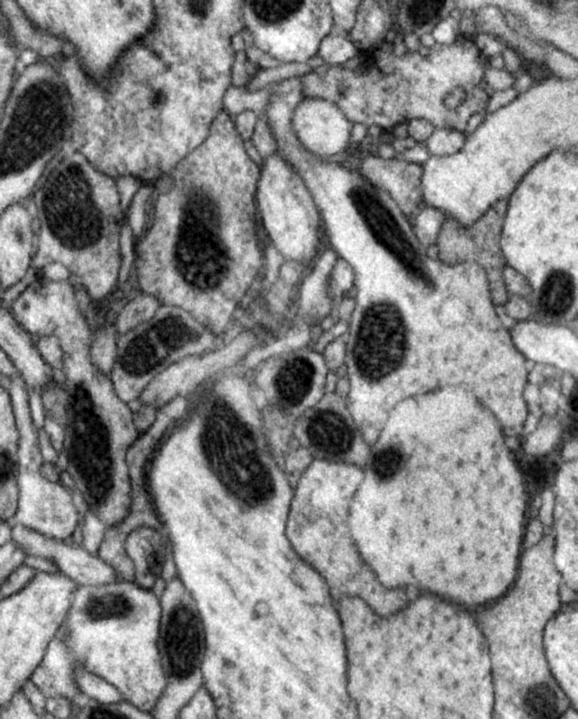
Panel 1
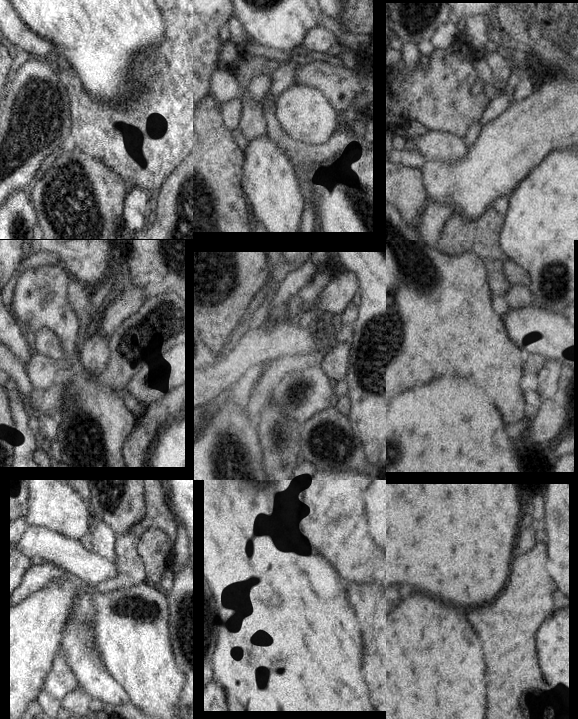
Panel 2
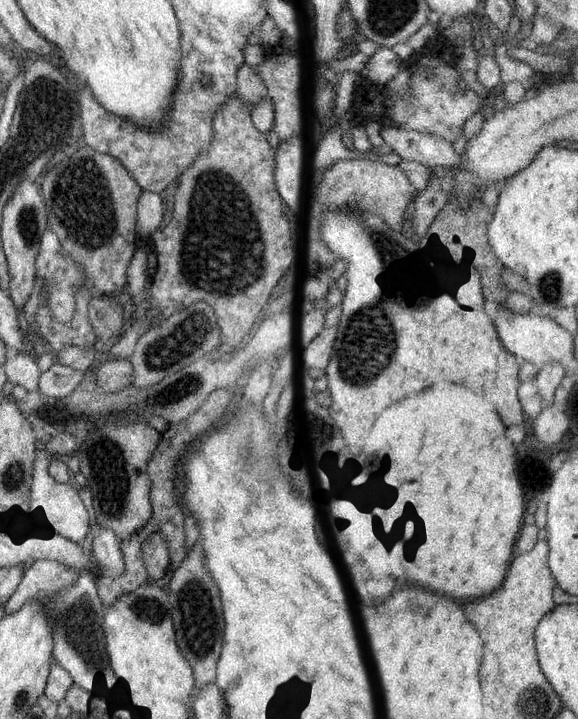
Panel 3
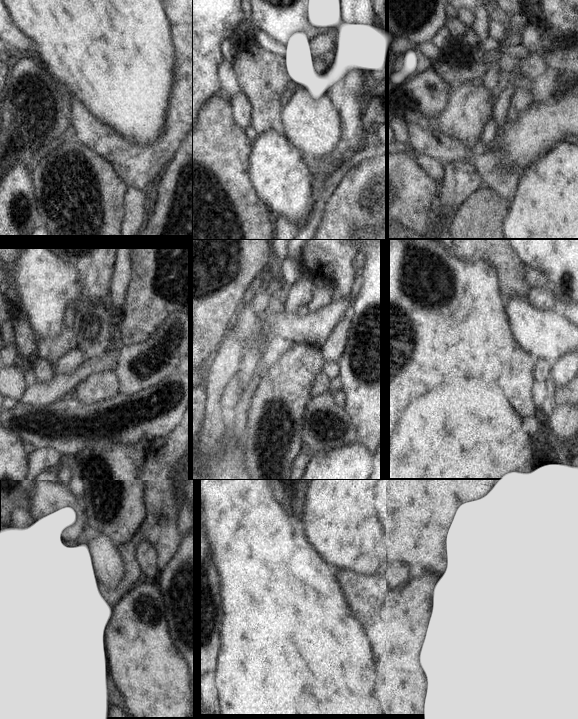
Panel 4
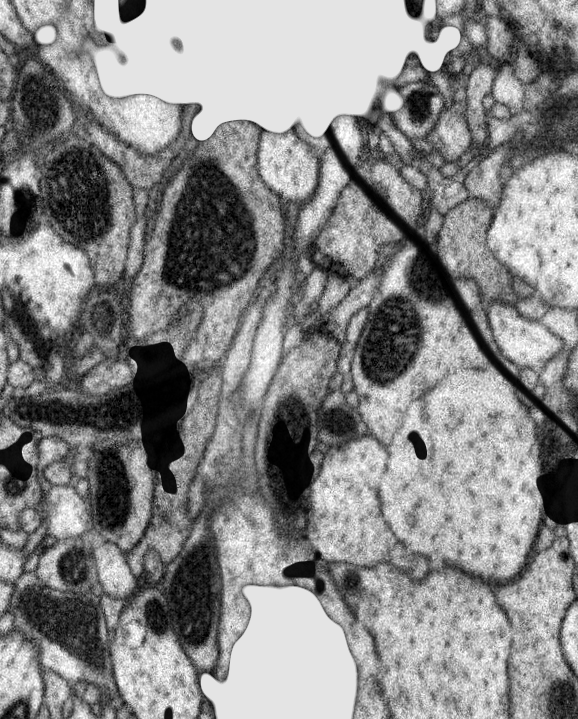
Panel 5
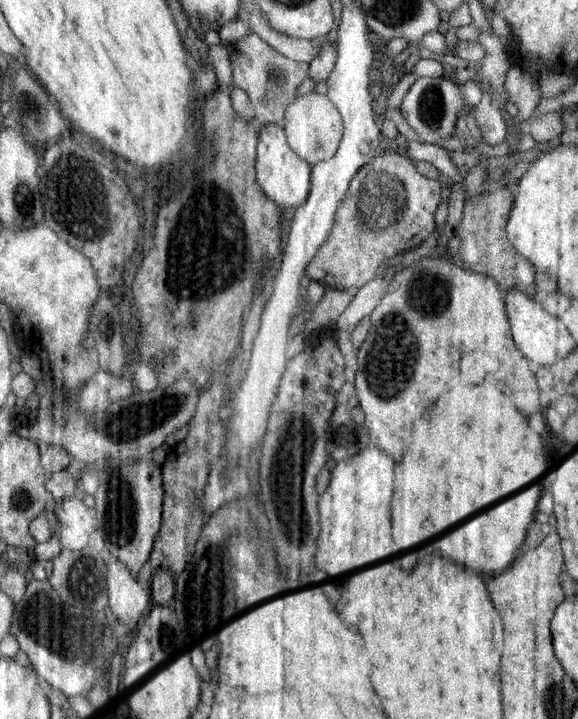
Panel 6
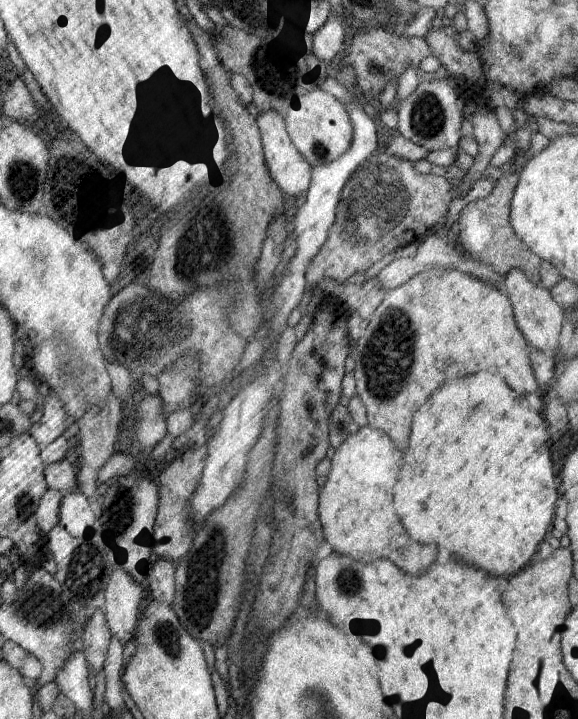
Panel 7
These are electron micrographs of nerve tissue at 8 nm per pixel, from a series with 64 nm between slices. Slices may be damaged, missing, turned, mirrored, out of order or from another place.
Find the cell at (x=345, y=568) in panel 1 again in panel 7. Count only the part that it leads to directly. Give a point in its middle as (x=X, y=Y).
(x=355, y=512)

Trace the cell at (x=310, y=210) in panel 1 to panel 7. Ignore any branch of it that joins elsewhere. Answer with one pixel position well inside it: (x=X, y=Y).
(x=288, y=169)

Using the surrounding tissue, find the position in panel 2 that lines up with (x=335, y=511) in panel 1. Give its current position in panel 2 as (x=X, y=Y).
(x=346, y=503)

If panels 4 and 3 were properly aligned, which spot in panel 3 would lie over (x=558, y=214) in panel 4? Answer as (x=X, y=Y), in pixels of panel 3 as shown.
(x=545, y=217)

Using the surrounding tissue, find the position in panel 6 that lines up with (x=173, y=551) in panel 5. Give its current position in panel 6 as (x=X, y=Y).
(x=178, y=564)

